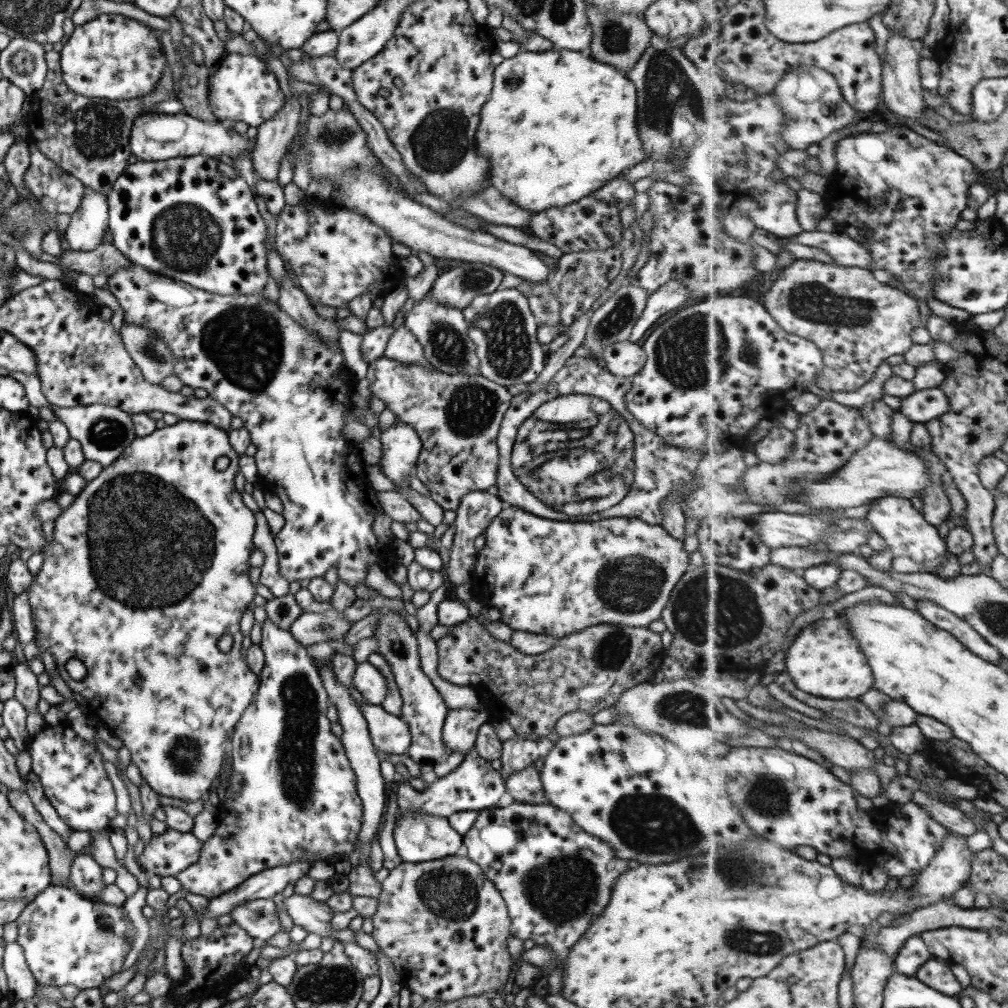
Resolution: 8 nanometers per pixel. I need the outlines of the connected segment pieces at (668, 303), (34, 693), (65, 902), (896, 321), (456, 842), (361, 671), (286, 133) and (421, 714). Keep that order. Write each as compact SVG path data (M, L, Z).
M673 278L663 284L656 292L648 295L648 300L634 324L629 340L636 343L664 314L678 310L689 299L687 288L681 280Z
M21 657L15 663L15 695L16 700L24 706L27 712L32 712L39 703L41 686L37 676L28 666L28 661Z
M64 885L47 886L34 900L28 902L15 922L18 925L16 942L22 946L26 963L34 979L44 987L72 984L81 990L99 988L104 980L122 971L124 960L132 948L128 942L131 930L129 923L124 919L122 906L116 907L101 900L84 898Z
M795 260L782 270L765 295L764 303L788 332L816 341L824 351L826 370L819 375L818 386L826 391L856 392L866 386L888 358L896 354L905 356L912 350L914 330L923 326L920 300L915 296L888 285L872 269L824 264L818 260Z
M405 810L400 813L393 837L401 862L409 863L423 863L455 855L463 843L463 835L450 826L447 817L434 816L419 810Z
M368 660L357 664L353 684L354 688L362 694L363 700L373 705L380 705L388 694L386 678Z
M296 97L286 101L286 106L274 118L257 126L257 137L251 156L260 179L276 180L287 146L298 132L300 111L300 102Z
M385 607L383 609L386 611L379 614L373 637L378 640L377 653L388 662L403 698L401 719L406 720L411 736L411 745L407 748L406 754L418 764L434 765L442 754L448 753L443 741L443 726L449 708L432 684L430 677L422 670L417 635L400 613Z

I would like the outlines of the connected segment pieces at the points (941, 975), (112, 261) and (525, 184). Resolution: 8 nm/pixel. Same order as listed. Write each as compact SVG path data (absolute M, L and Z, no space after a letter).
M935 958L918 972L917 977L948 996L963 995L965 990L953 972L952 964Z
M111 243L98 246L88 252L64 251L58 256L58 262L70 270L86 273L92 276L106 274L108 279L120 268L134 265L126 256L122 255Z
M552 48L544 52L520 52L512 58L506 58L495 66L493 87L488 102L484 104L482 112L480 112L480 122L475 132L476 152L480 157L488 158L488 162L490 162L489 174L491 175L487 178L487 182L489 182L490 187L497 188L520 208L536 213L554 207L563 207L580 200L582 197L592 195L609 180L630 170L628 168L630 164L651 159L649 154L643 150L640 138L638 138L636 110L638 110L638 98L636 98L634 84L626 76L622 76L622 72L618 68L594 60L591 55L582 57L578 52Z

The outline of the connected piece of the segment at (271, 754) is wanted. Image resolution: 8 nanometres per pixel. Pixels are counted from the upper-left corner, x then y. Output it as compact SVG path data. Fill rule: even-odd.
M269 618L263 622L260 645L265 660L259 674L260 686L231 736L228 755L232 756L232 771L224 801L217 812L216 830L203 842L200 858L194 866L185 868L176 876L182 889L209 900L230 892L247 878L266 869L300 859L314 863L348 855L354 850L363 823L357 778L341 739L331 731L331 720L327 717L329 696L312 657L289 630L278 628ZM244 737L249 740L246 744L248 753L242 756L239 748L242 748Z

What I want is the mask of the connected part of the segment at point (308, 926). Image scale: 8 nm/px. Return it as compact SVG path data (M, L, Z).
M294 893L285 898L283 903L294 925L301 926L307 933L318 934L322 938L330 938L342 944L356 943L353 930L330 928L330 920L335 912L325 902L316 901L310 895Z

